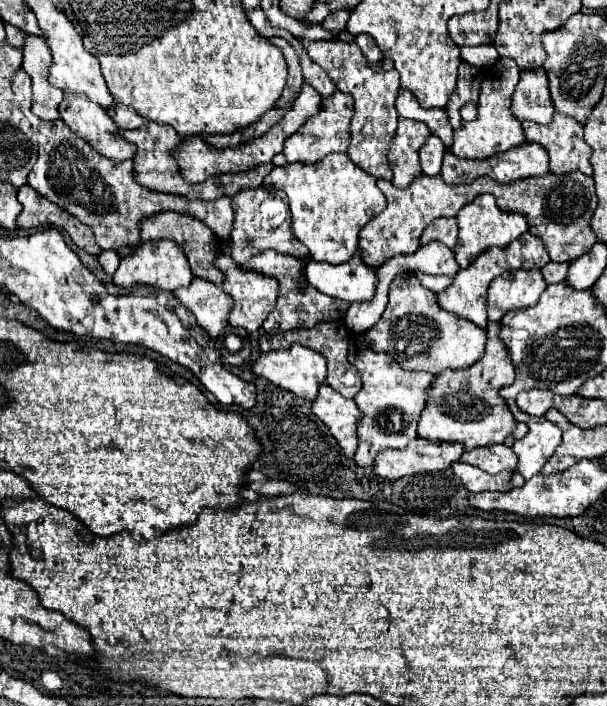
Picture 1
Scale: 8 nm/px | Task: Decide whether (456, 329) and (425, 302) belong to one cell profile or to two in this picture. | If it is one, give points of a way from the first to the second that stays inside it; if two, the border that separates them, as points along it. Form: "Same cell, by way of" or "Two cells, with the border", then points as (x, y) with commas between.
Same cell, by way of (451, 328)

